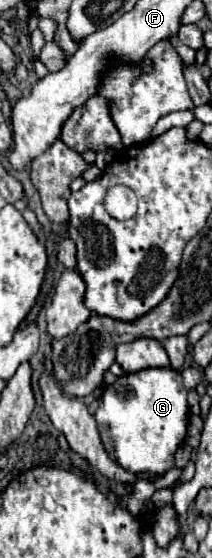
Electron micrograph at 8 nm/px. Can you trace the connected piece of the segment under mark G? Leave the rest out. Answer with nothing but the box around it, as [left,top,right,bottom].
[96,367,188,473]

